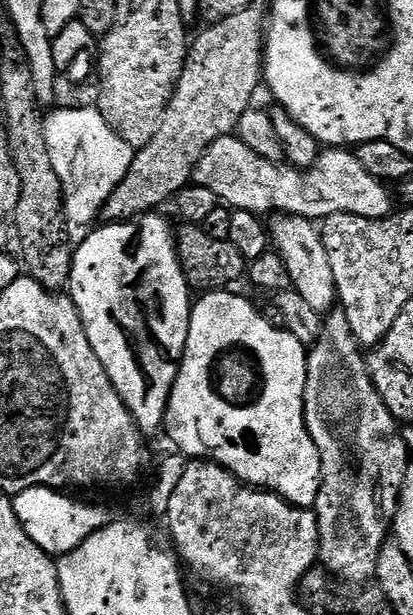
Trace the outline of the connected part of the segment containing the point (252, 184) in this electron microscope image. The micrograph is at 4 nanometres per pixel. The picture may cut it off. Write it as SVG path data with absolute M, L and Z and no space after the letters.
M228 136L217 139L205 156L201 156L193 182L201 188L209 188L220 203L260 216L282 212L296 214L298 218L322 220L338 214L358 218L390 218L393 213L392 191L390 194L384 183L369 176L369 172L361 168L361 162L347 148L324 149L319 159L302 171L290 164L269 162L257 156L253 148L245 148L237 136Z

